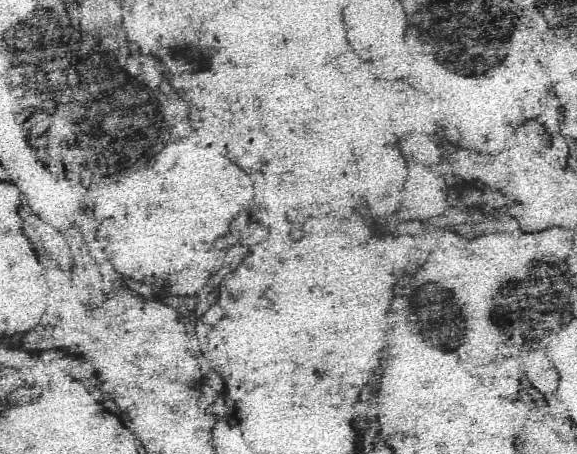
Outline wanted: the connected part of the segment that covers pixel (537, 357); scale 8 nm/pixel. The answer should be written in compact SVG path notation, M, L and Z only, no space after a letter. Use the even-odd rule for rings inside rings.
M532 351L526 355L524 363L522 363L524 375L526 379L542 393L548 395L554 391L556 387L556 371L552 367L552 363L548 361L544 351Z

